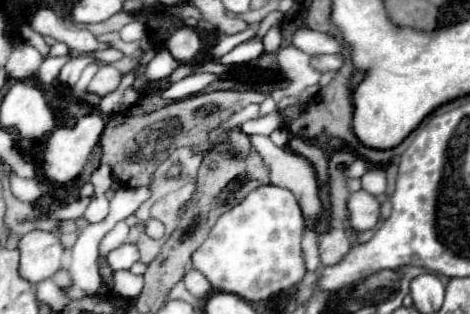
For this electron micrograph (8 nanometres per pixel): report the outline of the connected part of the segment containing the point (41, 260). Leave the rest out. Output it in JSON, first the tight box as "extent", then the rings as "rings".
{"extent":[18,231,64,283],"rings":[[[30,231],[18,241],[20,251],[20,275],[30,283],[50,279],[62,267],[64,247],[58,233]]]}

